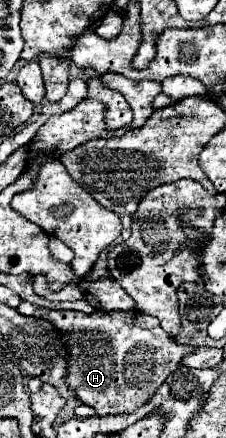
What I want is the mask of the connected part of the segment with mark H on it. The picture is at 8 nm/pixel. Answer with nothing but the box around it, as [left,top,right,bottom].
[17,301,195,417]

